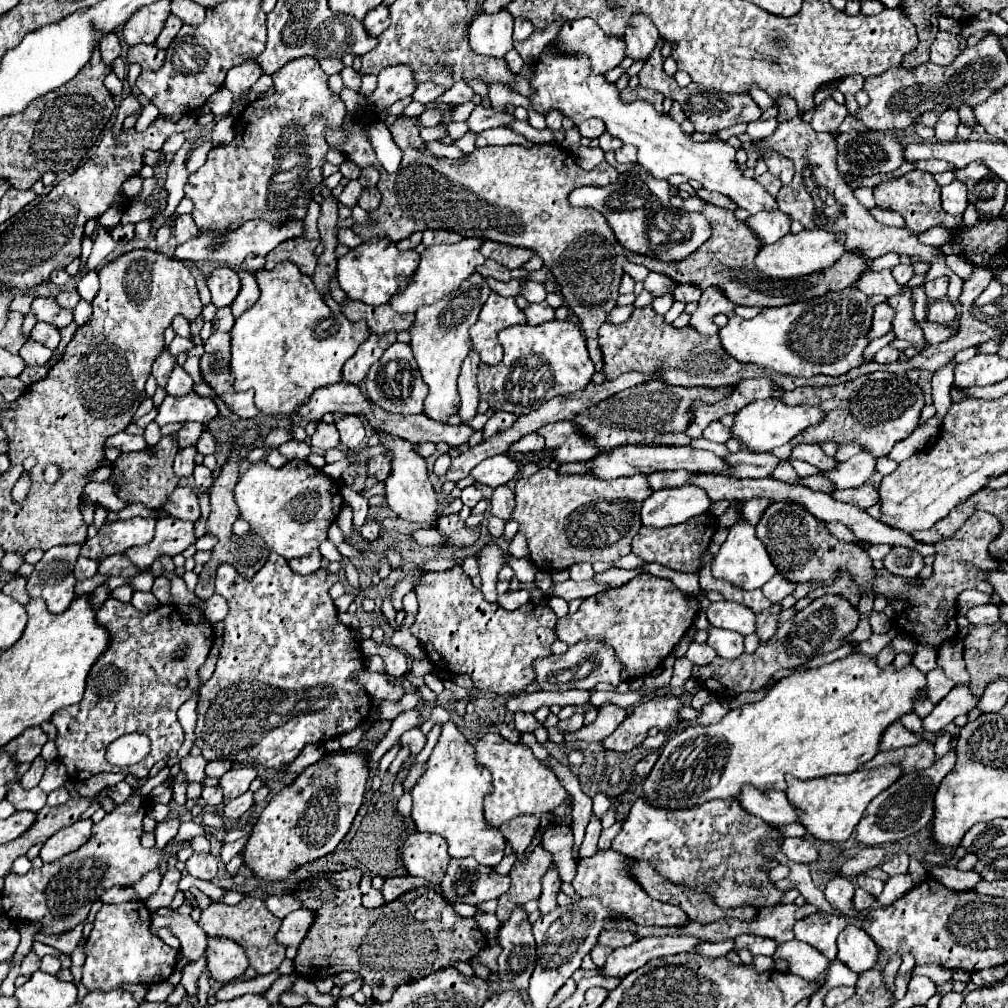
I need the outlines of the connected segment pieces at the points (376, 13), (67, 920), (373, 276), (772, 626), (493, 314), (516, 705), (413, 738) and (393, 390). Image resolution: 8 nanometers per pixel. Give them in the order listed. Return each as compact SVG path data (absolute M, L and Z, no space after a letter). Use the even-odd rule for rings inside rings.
M384 3L372 9L372 13L364 17L364 27L372 37L378 37L388 25L390 25L390 11L388 11L388 5Z
M134 793L126 803L116 805L100 823L94 823L90 841L78 851L72 851L54 863L46 863L40 869L30 869L26 875L8 873L4 877L2 891L4 913L12 921L40 923L44 927L42 933L46 935L64 933L88 917L92 903L106 889L114 885L130 887L144 873L156 869L160 863L166 863L168 857L162 857L160 851L144 849L140 845L146 809L148 797Z
M372 239L352 249L338 261L338 281L348 299L362 301L368 305L384 305L390 301L394 293L400 291L402 283L398 281L398 277L412 279L418 269L418 263L420 263L418 251L398 251L392 241Z
M776 603L772 607L768 607L764 613L756 615L756 623L758 623L758 631L756 635L760 637L760 641L768 641L774 637L776 629L778 629L778 615L782 611L782 605Z
M492 293L484 303L478 321L470 327L472 347L480 353L482 363L496 365L502 361L502 345L498 343L500 329L510 325L524 325L524 311L518 309L514 297L500 297Z
M536 691L536 693L516 693L508 697L506 707L516 713L534 713L542 705L582 705L590 697L590 691Z
M414 727L414 729L408 729L408 731L400 737L400 741L402 741L402 745L410 747L412 755L416 755L416 753L422 751L422 747L424 747L424 743L426 743L426 735L420 731L420 727Z
M394 343L392 347L388 347L384 351L384 355L368 369L368 375L366 375L364 383L366 383L368 397L388 413L416 415L416 413L422 411L422 403L424 403L424 399L428 395L428 387L424 385L424 381L420 377L420 371L416 369L412 349L406 343ZM376 377L384 379L384 387L378 385Z

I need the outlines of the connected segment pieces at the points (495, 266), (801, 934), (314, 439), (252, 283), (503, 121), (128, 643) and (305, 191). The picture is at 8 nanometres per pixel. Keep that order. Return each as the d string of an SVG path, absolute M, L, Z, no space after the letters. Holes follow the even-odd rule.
M486 261L482 267L478 267L478 273L482 277L494 277L498 281L510 281L510 269L504 269L504 265L496 263L496 261Z
M814 913L800 919L794 925L796 939L810 943L826 957L836 957L836 937L848 925L848 921L834 913Z
M320 421L316 433L310 437L310 445L314 449L322 449L322 451L334 449L338 443L340 443L340 435L338 435L336 425L328 425L324 421Z
M238 271L238 275L240 275L240 279L242 279L242 289L240 289L238 297L234 299L234 303L230 305L234 317L240 317L240 315L242 315L246 309L250 309L250 307L258 301L258 297L260 297L260 289L258 289L258 283L256 283L254 275L248 273L248 271Z
M478 105L474 111L472 111L472 115L470 115L470 119L466 121L468 125L470 125L470 131L474 131L474 133L482 133L482 131L486 131L486 129L494 129L494 127L506 127L506 125L510 125L510 123L514 123L516 121L516 117L514 115L510 115L510 113L500 113L500 111L496 111L494 107L482 107L482 105Z
M108 599L104 601L104 605L98 609L96 619L100 625L104 625L110 631L112 643L110 649L94 663L94 667L90 669L90 675L86 679L86 693L84 699L72 709L72 707L64 707L58 709L52 715L52 723L58 729L58 737L56 737L56 747L58 747L58 759L60 763L66 767L68 777L72 781L86 781L92 775L98 773L132 773L136 777L146 777L150 767L160 761L160 759L168 759L172 751L178 751L182 741L184 741L184 729L180 727L178 719L176 719L176 711L178 707L188 701L200 687L200 677L198 671L204 665L210 647L214 643L214 631L212 625L208 623L200 623L200 625L192 625L192 623L184 623L184 619L178 615L178 609L172 605L160 605L154 611L142 613L138 609L132 607L132 603L122 603L116 599ZM180 643L188 643L188 651L186 657L180 661L174 661L170 655L176 651L176 647ZM180 679L188 679L188 687L184 691L180 691L176 687L176 683ZM126 733L142 733L150 739L152 747L150 747L150 755L146 755L144 761L140 761L138 765L130 765L130 767L118 767L118 765L110 765L104 757L106 747L116 739L122 737Z
M300 57L274 73L274 93L250 103L236 119L236 135L228 145L212 147L206 163L188 177L186 197L192 199L192 219L200 231L210 229L224 235L226 229L238 229L244 221L266 219L274 225L304 219L312 191L320 185L324 155L328 151L324 127L342 125L346 107L328 87L328 75L312 57ZM288 153L298 155L296 167L288 177L278 175ZM308 157L308 165L304 163Z

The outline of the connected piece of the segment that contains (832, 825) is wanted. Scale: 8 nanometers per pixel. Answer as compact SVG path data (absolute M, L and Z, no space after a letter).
M894 765L880 769L858 769L848 775L828 775L808 781L800 781L798 777L788 777L786 795L788 801L796 807L796 813L800 813L798 823L804 825L804 829L814 839L836 843L836 841L846 841L852 835L868 803L884 789L888 789L898 777L900 777L900 769L896 769Z

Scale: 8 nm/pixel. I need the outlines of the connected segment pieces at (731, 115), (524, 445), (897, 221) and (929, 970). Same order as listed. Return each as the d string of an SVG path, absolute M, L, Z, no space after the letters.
M660 37L656 51L652 53L652 57L648 57L642 71L638 73L640 85L644 88L657 90L665 97L678 101L682 105L686 117L694 123L696 131L700 131L700 133L718 133L718 131L722 131L726 127L732 127L736 123L752 123L752 121L760 119L762 111L752 101L752 97L748 93L720 93L720 91L710 91L710 89L706 89L702 85L694 85L694 83L688 85L688 87L680 88L673 76L666 75L664 69L662 69L662 63L664 63L664 57L660 57L662 45L664 45L664 39Z
M532 433L528 437L522 437L520 443L514 443L512 449L508 449L508 455L526 453L526 451L540 451L542 447L544 447L544 439L538 433Z
M872 207L870 213L872 213L872 217L874 217L876 221L880 221L880 223L886 223L886 225L892 225L892 227L904 227L904 219L902 219L896 211L892 211L892 209Z
M928 963L928 965L920 965L914 969L916 975L926 975L926 977L932 977L932 981L936 985L942 985L946 981L952 979L952 971L950 969L944 969L940 965L934 965L934 963Z

